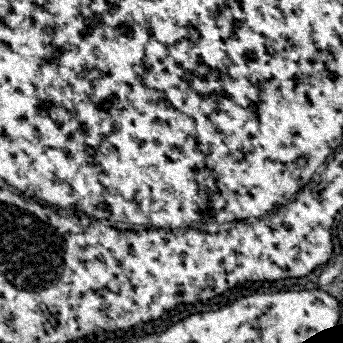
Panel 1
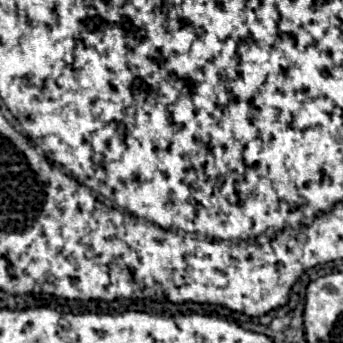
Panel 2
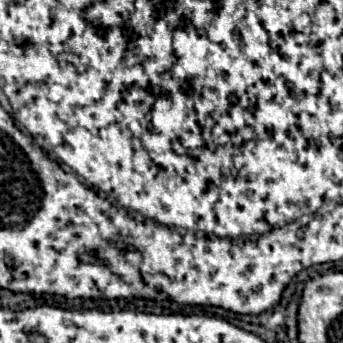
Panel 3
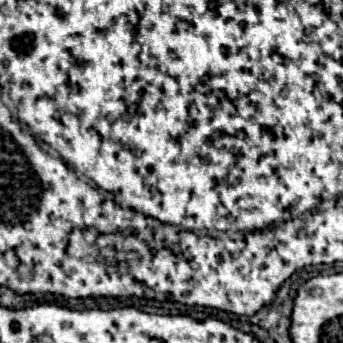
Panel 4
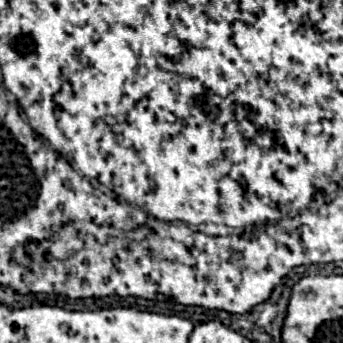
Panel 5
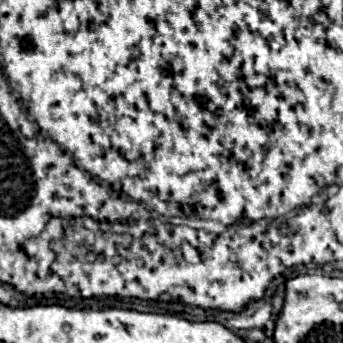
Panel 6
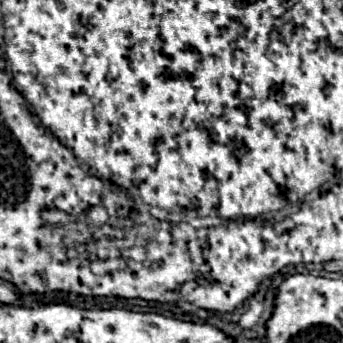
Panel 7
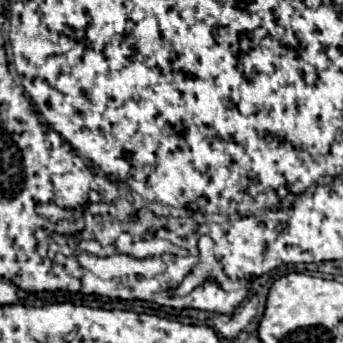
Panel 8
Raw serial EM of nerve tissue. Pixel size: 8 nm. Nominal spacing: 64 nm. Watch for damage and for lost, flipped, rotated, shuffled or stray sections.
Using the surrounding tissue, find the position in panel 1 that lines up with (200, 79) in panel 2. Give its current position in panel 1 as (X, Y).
(165, 75)

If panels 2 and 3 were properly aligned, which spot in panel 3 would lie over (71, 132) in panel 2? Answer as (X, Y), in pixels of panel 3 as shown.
(71, 132)

